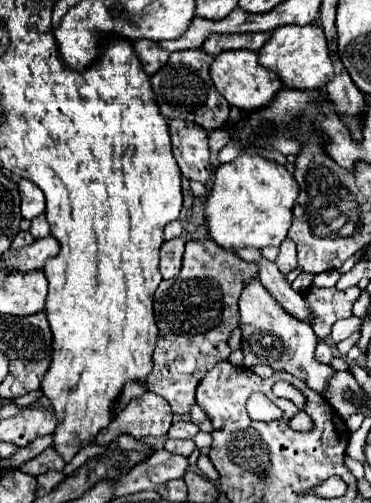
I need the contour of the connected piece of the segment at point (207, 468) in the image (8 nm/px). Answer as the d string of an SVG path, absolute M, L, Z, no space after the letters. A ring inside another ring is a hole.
M200 455L200 459L198 459L198 469L200 469L210 481L218 481L218 471L216 471L214 465L210 463L208 455Z

